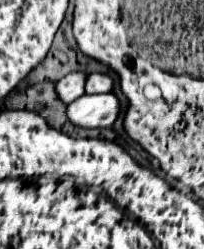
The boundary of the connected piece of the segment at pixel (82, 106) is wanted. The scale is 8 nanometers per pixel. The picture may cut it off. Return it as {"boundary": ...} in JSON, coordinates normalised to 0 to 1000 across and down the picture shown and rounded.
{"boundary":[[[544,373],[397,382],[328,430],[328,470],[368,510],[505,518],[544,510],[583,454],[583,406]]]}

